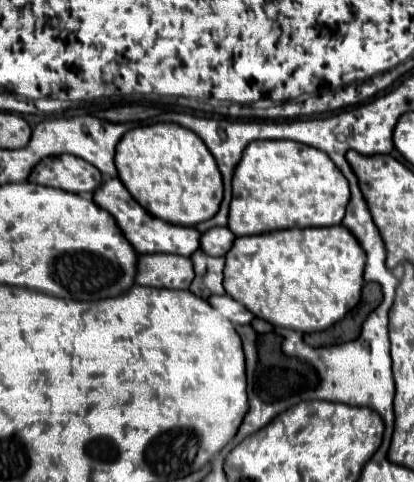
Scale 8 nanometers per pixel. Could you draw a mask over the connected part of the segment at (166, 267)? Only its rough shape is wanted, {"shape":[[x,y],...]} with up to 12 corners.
{"shape":[[139,255],[135,283],[187,289],[193,263],[179,255]]}

